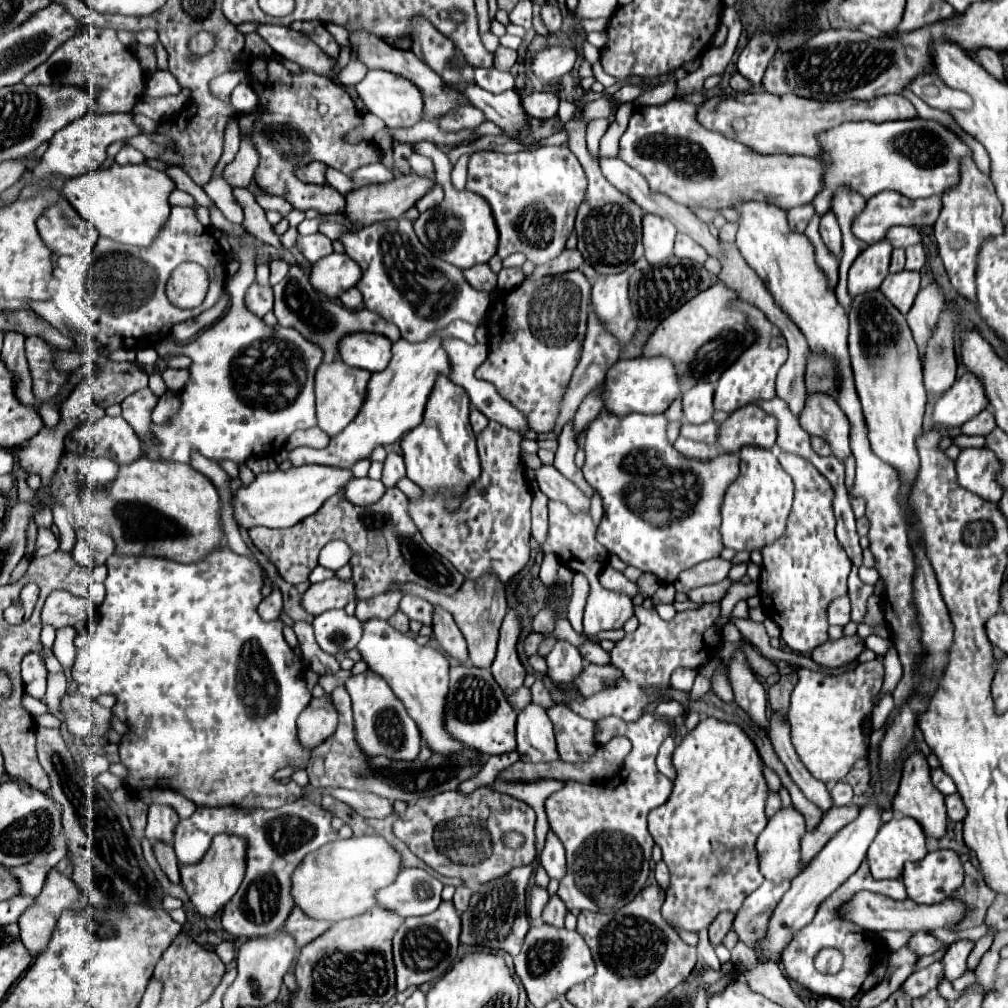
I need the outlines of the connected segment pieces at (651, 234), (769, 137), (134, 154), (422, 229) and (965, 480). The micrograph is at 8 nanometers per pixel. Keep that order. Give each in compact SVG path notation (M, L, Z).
M645 215L643 217L643 245L645 245L645 259L651 265L663 263L673 255L677 229L675 225L659 215Z
M737 93L727 97L713 97L699 105L699 123L707 129L721 131L725 137L735 139L761 155L821 155L819 133L829 131L845 121L901 121L917 117L911 101L903 95L883 95L871 101L815 101L797 95L771 95L771 93Z
M121 147L121 151L117 153L115 161L117 161L119 165L127 165L127 163L143 163L145 157L143 157L143 153L137 151L135 147Z
M417 141L417 143L413 143L413 151L429 157L433 161L437 181L441 183L441 187L445 191L445 199L437 207L427 209L413 221L415 235L419 237L423 247L427 247L435 257L439 257L459 269L467 269L477 263L487 263L497 253L497 241L499 241L499 233L497 233L489 205L483 203L483 199L479 199L479 195L475 195L467 189L457 191L451 185L451 181L449 181L451 163L449 163L447 155L435 143Z
M963 449L955 461L957 465L957 483L979 495L983 501L997 503L1003 495L995 473L999 469L997 457L989 449Z

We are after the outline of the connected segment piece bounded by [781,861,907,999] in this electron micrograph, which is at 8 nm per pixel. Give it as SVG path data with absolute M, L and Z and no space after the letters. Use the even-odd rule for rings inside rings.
M863 861L859 871L853 873L833 895L829 895L819 905L819 911L817 911L815 919L807 927L795 931L791 943L781 953L785 973L793 981L797 981L799 985L807 987L809 991L813 991L817 995L827 995L827 997L833 997L833 999L853 999L861 991L861 985L867 979L869 971L877 965L877 961L883 961L885 951L889 951L883 945L883 941L877 937L877 933L871 933L871 931L867 931L867 929L863 929L863 927L859 927L859 925L855 925L855 923L841 917L841 907L847 901L851 901L851 897L862 890L887 895L887 897L895 900L903 900L907 897L901 879L881 879L881 881L873 879L873 875L869 873L869 865ZM823 947L837 947L845 957L843 967L836 974L821 973L814 966L814 960L819 955L817 953Z

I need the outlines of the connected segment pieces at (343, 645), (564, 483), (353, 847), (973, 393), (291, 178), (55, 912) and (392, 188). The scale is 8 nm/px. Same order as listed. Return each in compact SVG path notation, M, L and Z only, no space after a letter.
M331 609L313 619L315 639L319 647L329 653L345 653L355 649L361 639L361 621L347 615L343 609Z
M541 465L535 469L535 481L539 489L555 501L563 501L571 511L587 511L589 497L585 497L569 479L565 479L553 465Z
M379 835L337 839L307 855L293 873L293 899L313 919L341 921L377 907L375 891L381 891L403 869L401 853Z
M973 373L961 375L951 389L937 397L933 407L933 427L951 429L961 427L971 417L987 407L987 397L981 381Z
M255 59L251 63L249 83L265 107L265 113L253 133L253 143L261 157L255 171L255 183L271 195L285 197L299 211L315 209L323 215L343 211L343 195L339 195L339 191L329 185L303 183L293 175L293 169L311 161L323 161L349 175L357 167L379 161L379 149L371 143L353 147L341 141L345 133L363 121L349 93L323 75L313 71L293 75L281 63L271 59Z
M51 869L49 875L47 875L47 883L41 891L41 895L37 897L35 905L29 907L21 919L19 919L19 927L21 927L21 941L25 943L27 951L31 953L31 957L35 959L37 955L41 955L45 951L45 945L49 943L51 939L51 931L55 931L55 923L59 919L59 915L63 911L83 911L83 903L79 899L79 889L77 885L67 877L67 875L61 875L57 873L57 869Z
M411 171L411 173L399 175L399 177L395 177L393 181L387 181L387 183L359 187L359 189L353 189L345 195L345 211L343 213L355 225L371 225L371 223L377 223L377 221L399 219L407 209L413 207L413 203L417 203L427 191L431 191L433 185L435 185L435 179L421 177L421 175Z

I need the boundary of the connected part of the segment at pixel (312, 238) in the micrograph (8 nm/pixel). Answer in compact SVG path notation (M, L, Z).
M313 233L313 235L299 235L297 237L297 247L303 253L303 257L309 263L317 263L321 257L331 255L333 247L331 247L331 239L323 233Z

